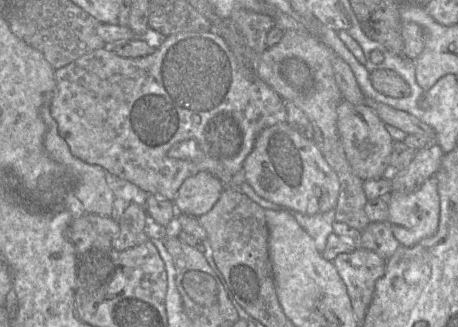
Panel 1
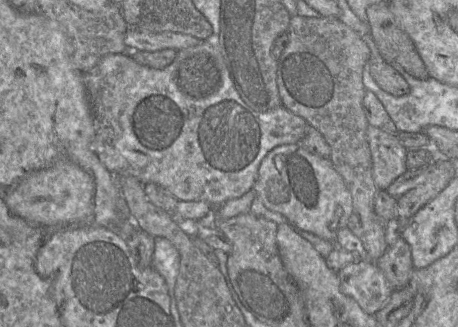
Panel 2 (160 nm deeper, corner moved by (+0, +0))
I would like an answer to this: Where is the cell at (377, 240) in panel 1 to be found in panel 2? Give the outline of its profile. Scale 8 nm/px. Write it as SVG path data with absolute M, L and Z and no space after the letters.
M397 237L396 241L387 247L385 253L375 263L393 290L409 285L414 267L411 248L402 237Z

